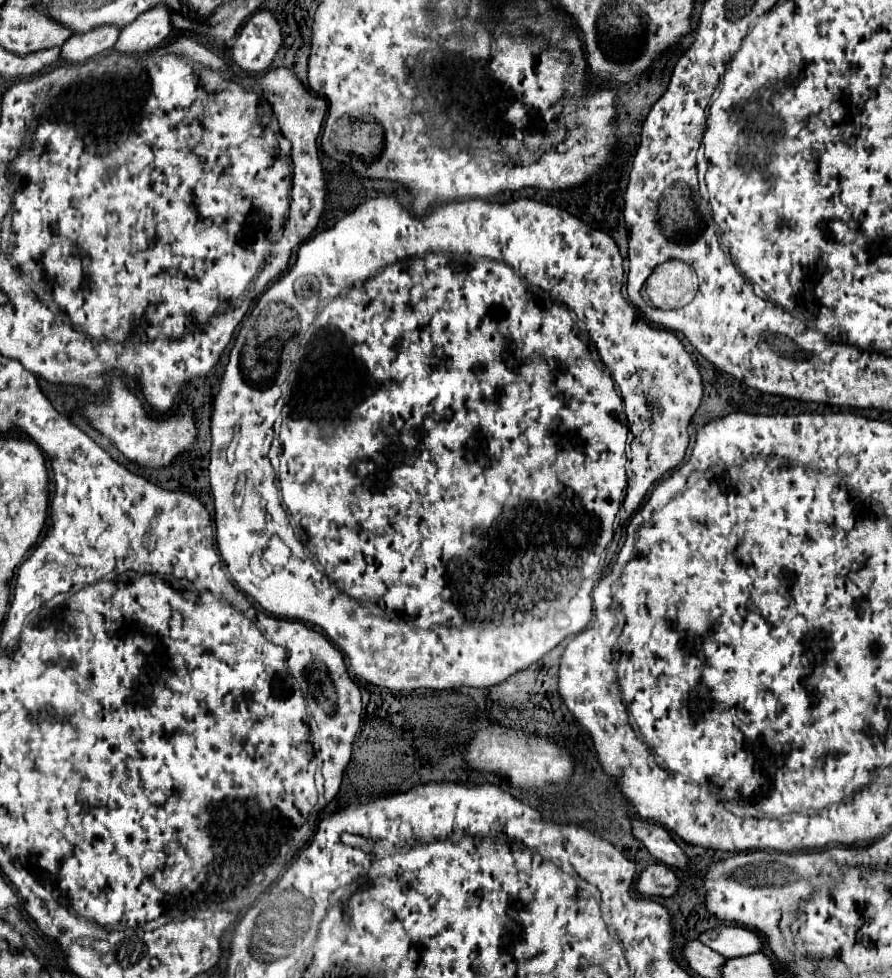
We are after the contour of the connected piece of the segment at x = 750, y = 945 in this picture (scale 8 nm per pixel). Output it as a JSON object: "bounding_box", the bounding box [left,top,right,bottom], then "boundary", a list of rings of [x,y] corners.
{"bounding_box":[699,925,763,959],"boundary":[[[717,925],[701,933],[699,941],[703,941],[703,945],[707,945],[709,949],[717,951],[727,959],[751,955],[763,947],[763,941],[759,939],[759,935],[755,935],[745,927],[735,927],[735,925]]]}

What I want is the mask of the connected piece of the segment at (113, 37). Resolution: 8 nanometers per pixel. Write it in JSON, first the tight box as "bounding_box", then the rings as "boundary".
{"bounding_box":[61,27,119,63],"boundary":[[[97,27],[89,33],[71,35],[61,45],[61,59],[67,63],[85,63],[87,59],[111,49],[119,37],[119,31],[115,27]]]}

